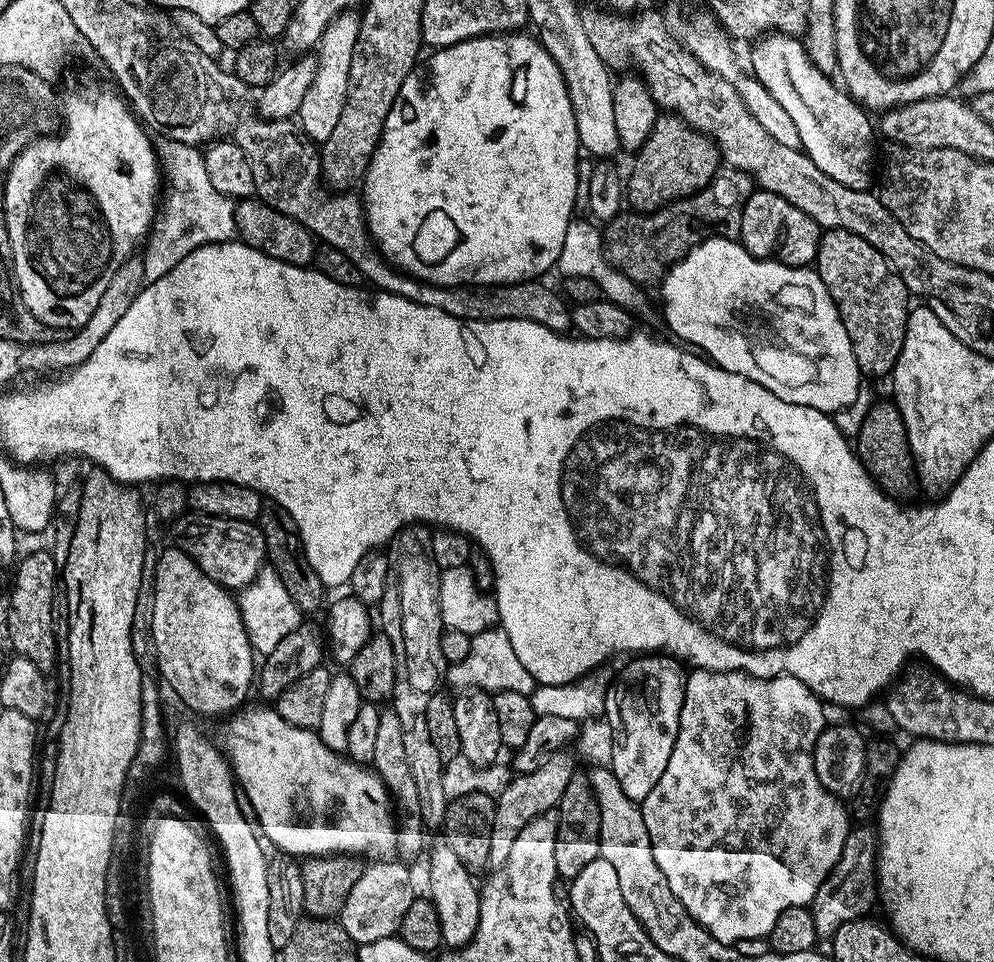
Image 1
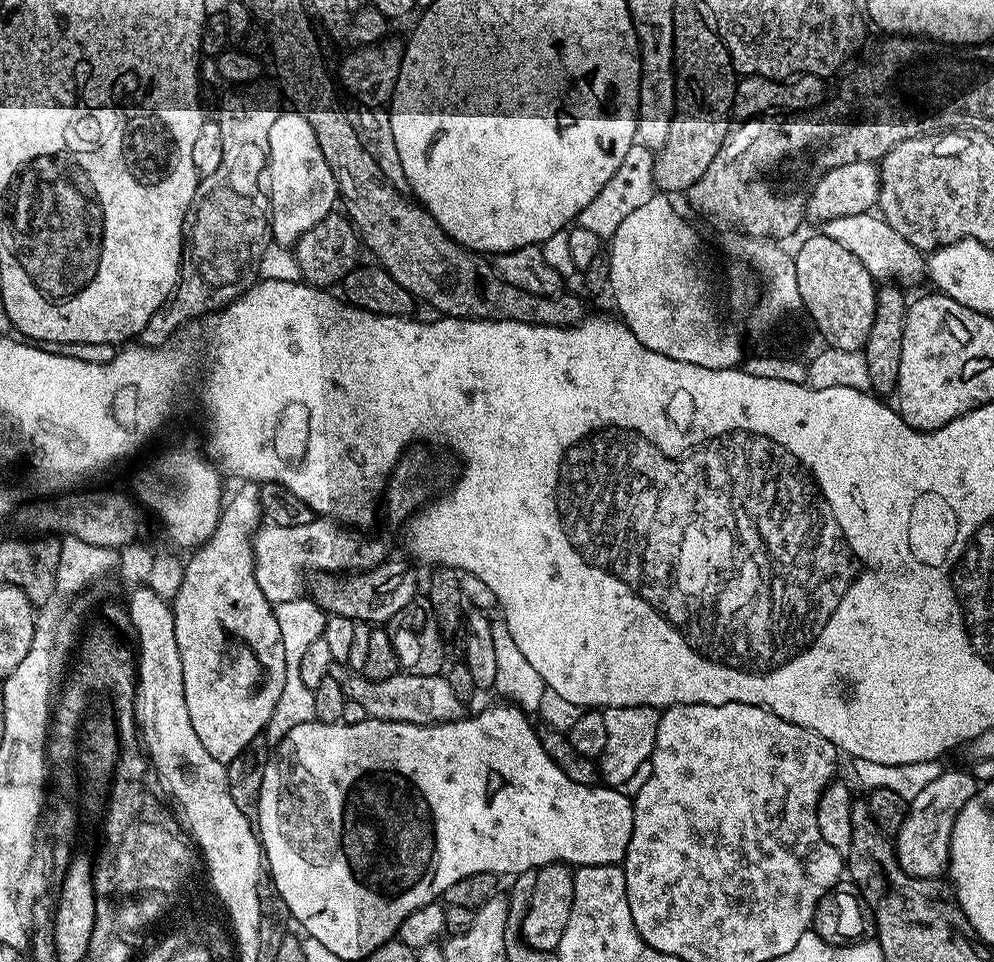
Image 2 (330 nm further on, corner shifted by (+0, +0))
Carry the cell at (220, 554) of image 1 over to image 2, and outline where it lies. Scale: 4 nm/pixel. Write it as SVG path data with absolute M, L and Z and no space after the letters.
M385 559L384 563L367 572L358 572L339 578L334 574L320 574L311 581L310 596L325 613L350 618L369 626L384 626L407 606L418 594L416 572L407 564L409 561Z

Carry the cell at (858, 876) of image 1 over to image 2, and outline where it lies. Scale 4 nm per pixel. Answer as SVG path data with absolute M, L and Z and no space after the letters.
M944 770L940 777L935 778L934 782L910 801L905 820L894 834L896 860L906 875L919 880L934 880L945 875L954 822L962 806L966 806L966 802L974 798L977 787L978 780L970 773Z

